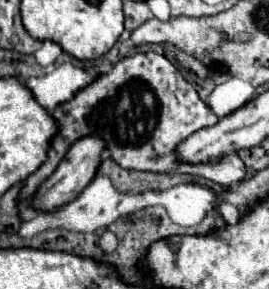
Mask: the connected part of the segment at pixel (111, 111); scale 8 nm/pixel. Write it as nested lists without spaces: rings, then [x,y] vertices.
[[[144,52],[136,56],[122,58],[108,76],[96,78],[92,84],[82,88],[70,102],[60,104],[54,110],[54,120],[58,124],[58,132],[50,142],[46,162],[26,178],[18,200],[30,198],[38,184],[44,182],[64,158],[68,148],[84,138],[84,136],[98,136],[104,140],[110,158],[122,168],[134,168],[144,172],[186,172],[198,174],[206,180],[212,180],[222,186],[236,186],[246,180],[246,166],[238,158],[238,154],[230,154],[222,160],[206,162],[206,164],[182,164],[176,162],[174,146],[188,138],[192,132],[214,126],[218,116],[200,100],[194,86],[188,84],[180,72],[156,52]]]

